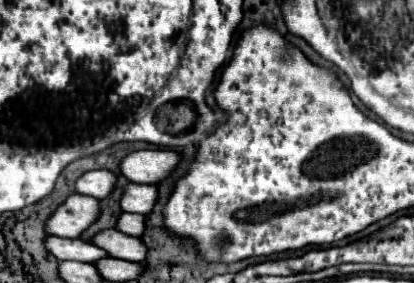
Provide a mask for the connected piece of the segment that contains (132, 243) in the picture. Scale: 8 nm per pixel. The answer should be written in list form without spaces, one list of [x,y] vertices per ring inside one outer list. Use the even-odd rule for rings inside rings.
[[[100,230],[96,236],[90,238],[90,242],[98,248],[102,248],[110,258],[116,256],[130,256],[130,258],[120,258],[120,260],[130,260],[130,262],[142,262],[142,256],[146,256],[146,250],[142,244],[138,244],[138,238],[134,236],[122,236],[118,230]]]

